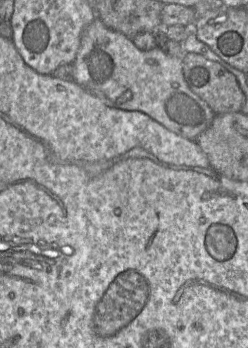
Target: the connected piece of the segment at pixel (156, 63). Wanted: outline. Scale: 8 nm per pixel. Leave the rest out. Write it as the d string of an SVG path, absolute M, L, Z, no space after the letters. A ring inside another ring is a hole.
M97 17L82 33L81 43L73 65L74 82L101 99L107 106L147 114L168 130L196 140L212 123L216 113L188 86L181 58L170 56L159 47L144 51L124 34L107 28Z

